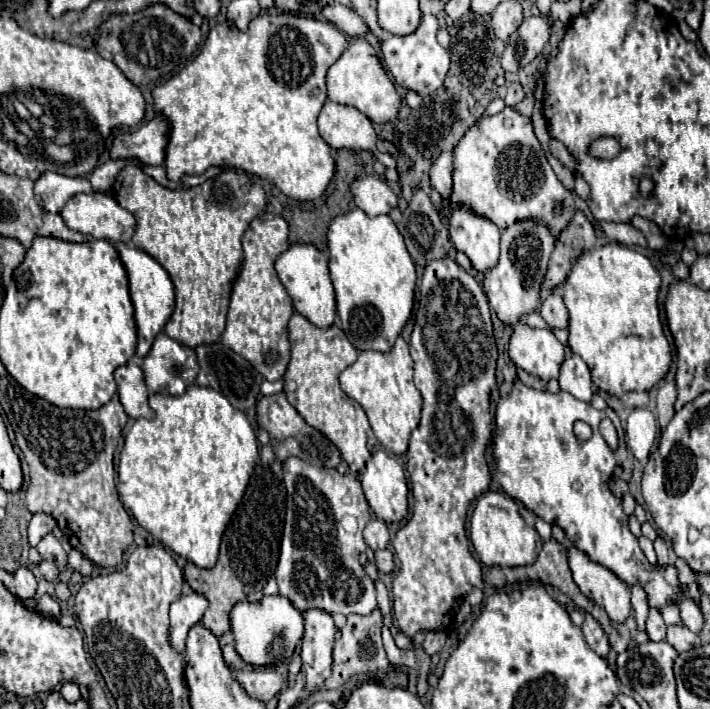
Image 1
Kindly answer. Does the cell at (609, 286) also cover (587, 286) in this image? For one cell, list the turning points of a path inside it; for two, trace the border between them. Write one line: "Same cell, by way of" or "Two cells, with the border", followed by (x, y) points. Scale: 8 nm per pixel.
Same cell, by way of (598, 286)

